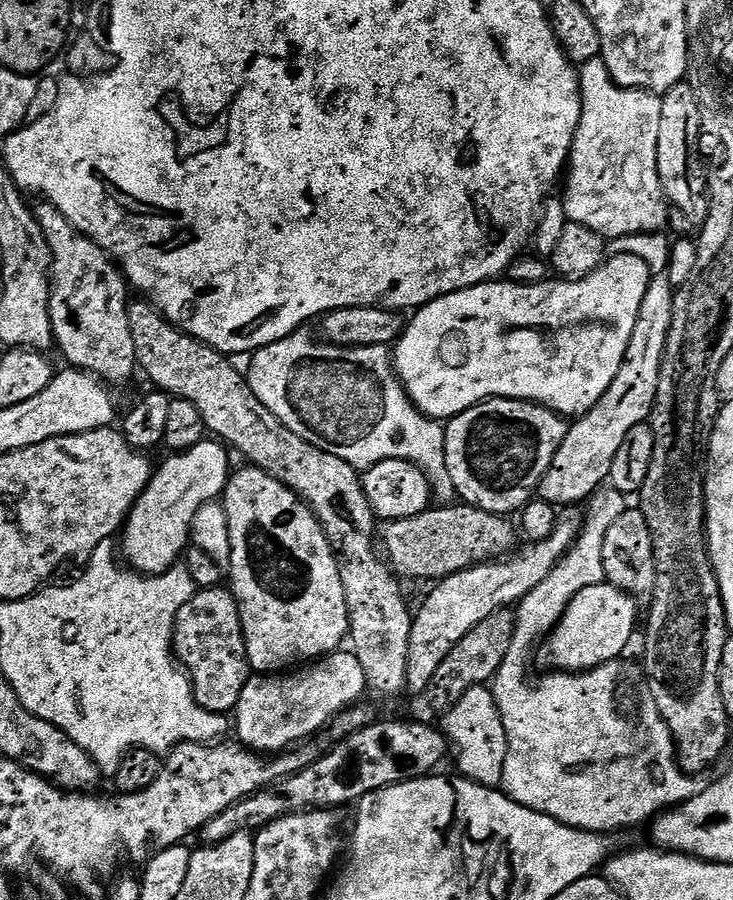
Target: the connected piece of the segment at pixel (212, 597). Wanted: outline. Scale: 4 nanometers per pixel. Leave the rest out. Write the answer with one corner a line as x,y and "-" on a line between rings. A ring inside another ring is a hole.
214,586
199,589
192,600
179,611
173,632
173,651
185,666
193,682
196,700
209,712
228,714
240,703
244,687
250,682
252,668
247,659
247,639
244,629
243,611
231,587

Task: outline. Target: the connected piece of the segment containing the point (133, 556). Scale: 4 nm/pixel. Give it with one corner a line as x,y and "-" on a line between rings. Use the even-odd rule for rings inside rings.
204,438
191,448
172,454
153,473
152,481
146,485
129,512
122,532
124,552
137,571
159,574
169,571
179,561
176,559
183,554
184,547
189,547
196,515
204,504
213,503
228,486
230,467
227,450
219,439

